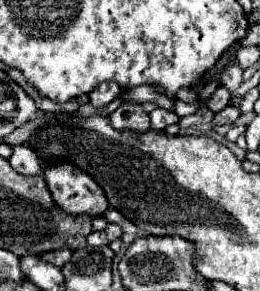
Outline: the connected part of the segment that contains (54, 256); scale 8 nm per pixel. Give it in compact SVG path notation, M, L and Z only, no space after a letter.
M63 246L63 248L59 248L59 250L53 250L53 252L45 252L41 258L61 268L65 262L69 262L71 254L73 254L73 250L71 250L71 248L67 248L67 246Z

